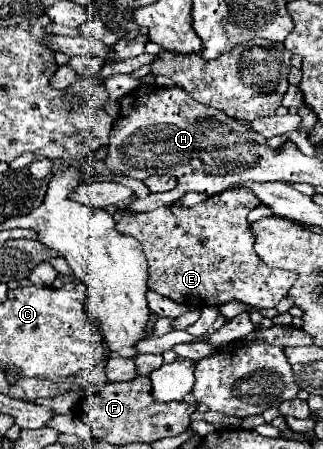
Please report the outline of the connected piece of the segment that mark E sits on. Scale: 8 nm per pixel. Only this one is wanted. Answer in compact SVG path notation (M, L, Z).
M232 188L192 208L172 204L152 212L126 214L118 228L140 242L148 262L148 284L158 294L186 306L220 306L238 300L254 308L274 308L288 294L296 276L272 270L256 256L248 214L258 204L252 190Z

